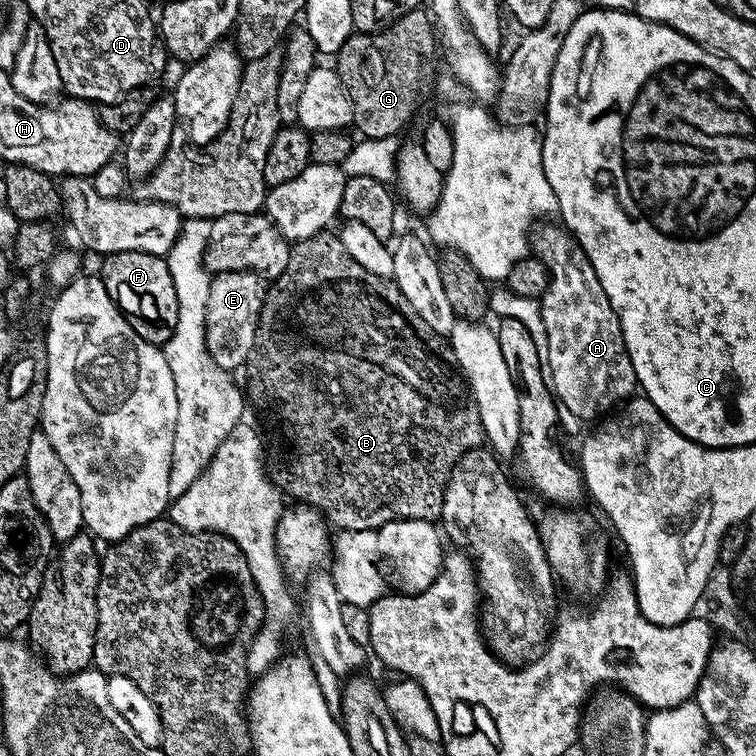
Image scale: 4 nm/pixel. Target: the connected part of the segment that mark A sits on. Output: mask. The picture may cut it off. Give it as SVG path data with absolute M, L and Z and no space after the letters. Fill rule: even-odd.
M552 222L541 223L530 236L531 251L543 262L548 271L548 288L539 299L540 317L544 323L543 339L548 340L546 372L557 401L563 407L565 404L578 419L595 421L611 413L615 409L612 408L615 404L623 405L637 391L634 366L630 362L628 351L624 348L624 335L620 329L618 314L614 306L610 306L610 298L606 298L602 282L598 282L598 274L594 274L590 258L586 258L580 244L567 228L559 223L556 223L557 225L548 223Z

